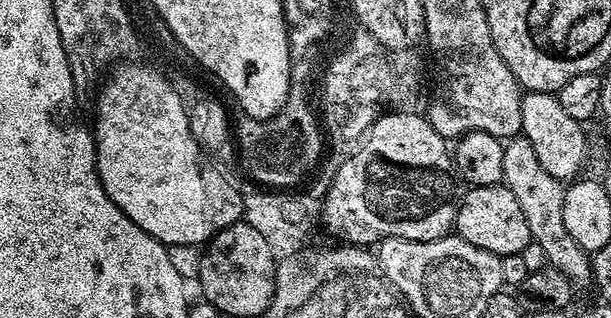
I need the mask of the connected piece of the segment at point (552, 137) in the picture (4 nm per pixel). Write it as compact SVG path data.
M530 90L521 96L521 134L535 148L538 162L560 180L573 180L582 173L581 165L589 154L589 142L585 139L586 127L576 122L559 104L556 93Z

